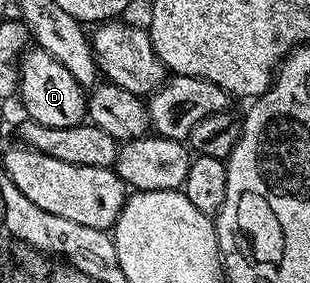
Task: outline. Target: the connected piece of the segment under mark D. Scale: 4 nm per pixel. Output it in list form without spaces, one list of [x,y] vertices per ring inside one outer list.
[[[38,47],[28,48],[19,67],[18,100],[23,100],[26,116],[45,127],[73,127],[84,124],[87,116],[87,93],[49,52]]]

